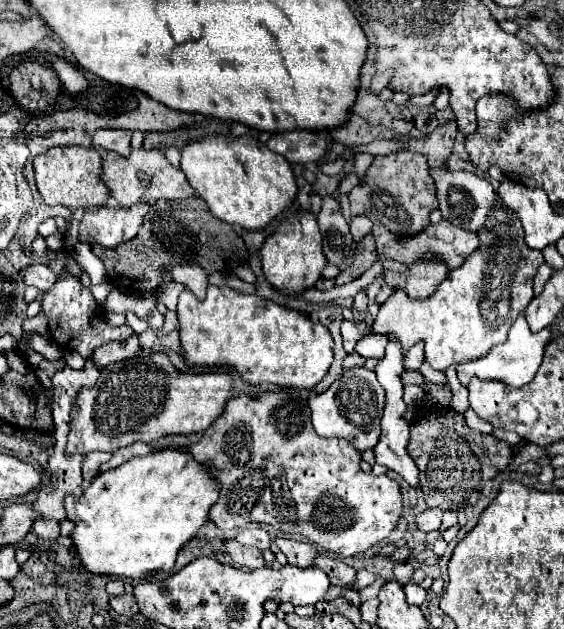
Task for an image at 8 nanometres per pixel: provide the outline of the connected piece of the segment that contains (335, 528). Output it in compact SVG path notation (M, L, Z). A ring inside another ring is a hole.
M264 391L264 393L258 393L258 395L242 393L242 395L232 397L228 401L228 405L226 405L224 415L220 415L220 419L216 419L216 423L212 423L212 427L208 427L204 431L204 437L196 445L190 445L188 451L194 455L196 461L212 465L212 473L218 477L218 481L222 481L220 497L210 509L210 521L214 521L220 529L244 527L244 525L250 525L250 523L268 523L268 525L276 527L280 533L284 533L286 537L288 535L298 535L298 537L304 537L304 539L308 539L312 543L324 547L326 551L332 551L332 553L342 555L342 557L350 557L350 555L364 553L364 551L376 547L378 543L382 543L384 539L388 539L388 535L396 529L396 525L398 525L398 521L402 517L400 485L394 479L388 479L388 475L376 477L372 473L364 473L360 469L360 461L362 461L360 451L356 451L352 447L352 443L348 443L346 439L338 439L338 437L324 439L324 437L316 435L316 431L314 431L314 427L310 423L310 415L308 415L308 403L306 401L292 401L292 395L286 393L286 391Z

